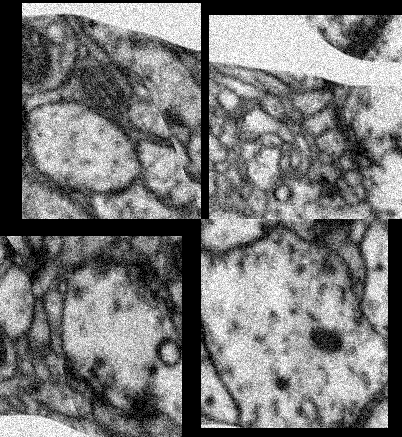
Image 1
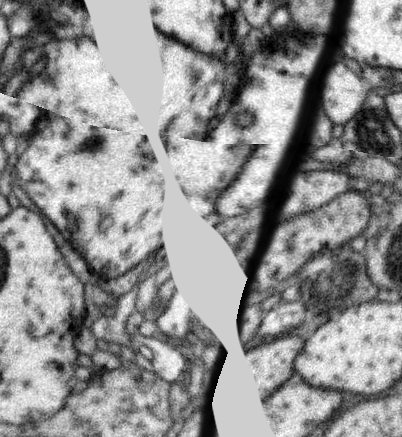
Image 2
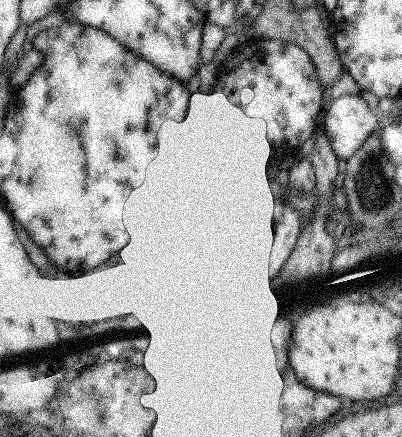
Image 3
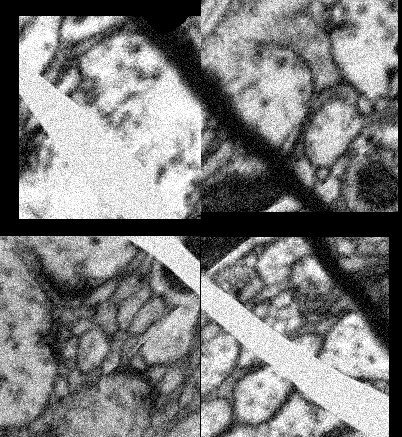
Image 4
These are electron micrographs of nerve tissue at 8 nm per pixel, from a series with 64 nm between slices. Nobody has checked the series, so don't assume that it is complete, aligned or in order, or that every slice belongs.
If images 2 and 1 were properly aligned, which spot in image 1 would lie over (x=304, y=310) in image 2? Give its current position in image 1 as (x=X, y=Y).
(x=134, y=117)

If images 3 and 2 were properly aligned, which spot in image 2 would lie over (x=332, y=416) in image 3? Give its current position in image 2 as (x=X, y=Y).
(x=340, y=414)

